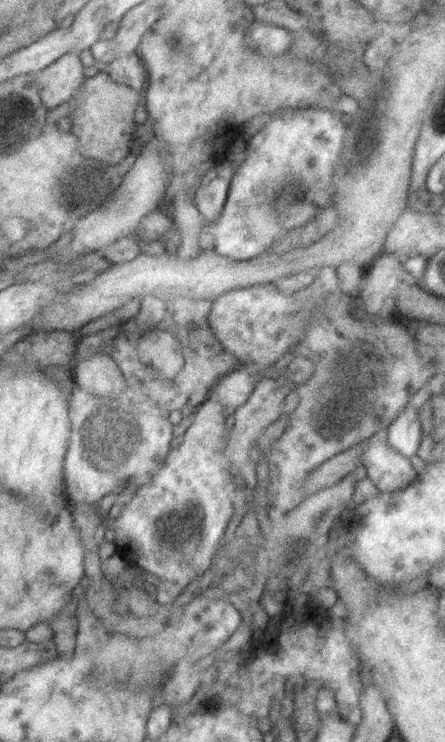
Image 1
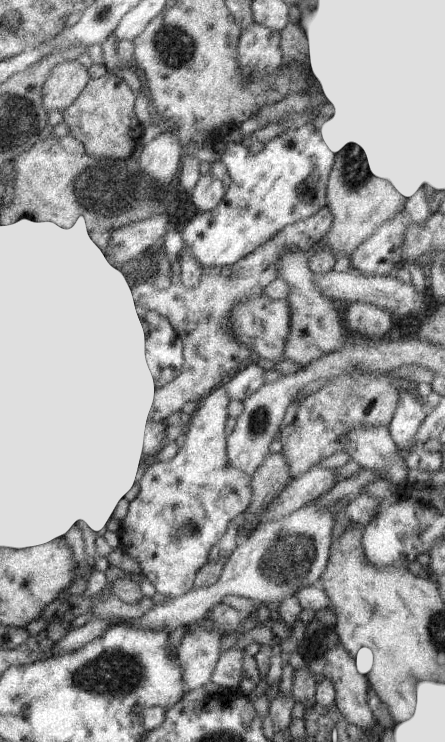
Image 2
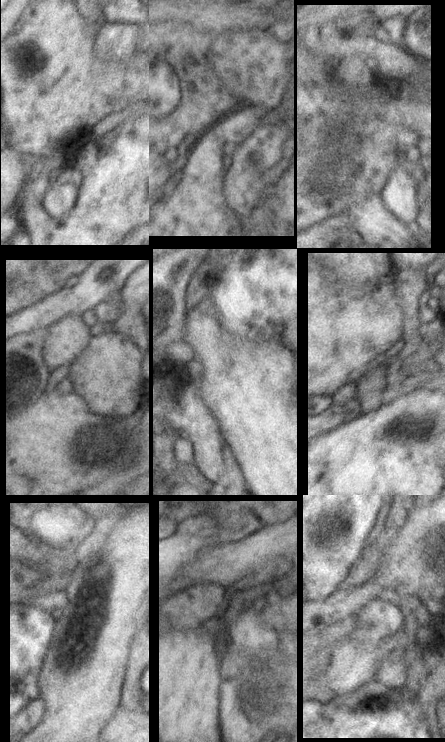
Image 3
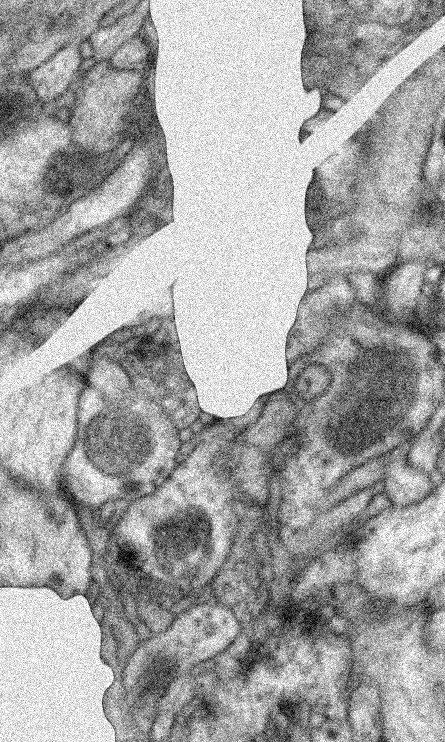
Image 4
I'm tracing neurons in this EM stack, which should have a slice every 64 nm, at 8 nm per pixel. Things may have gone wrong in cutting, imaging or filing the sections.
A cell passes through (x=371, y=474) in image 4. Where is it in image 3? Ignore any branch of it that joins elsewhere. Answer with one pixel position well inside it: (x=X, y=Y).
(x=315, y=241)

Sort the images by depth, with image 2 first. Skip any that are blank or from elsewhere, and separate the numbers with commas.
2, 3, 1, 4

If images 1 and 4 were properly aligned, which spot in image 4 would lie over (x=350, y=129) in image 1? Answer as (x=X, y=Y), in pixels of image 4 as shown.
(x=355, y=143)

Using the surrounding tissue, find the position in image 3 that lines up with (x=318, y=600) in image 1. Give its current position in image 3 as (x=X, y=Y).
(x=176, y=353)

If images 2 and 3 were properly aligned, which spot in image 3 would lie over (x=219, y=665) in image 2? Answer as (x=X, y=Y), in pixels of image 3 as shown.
(x=383, y=665)

